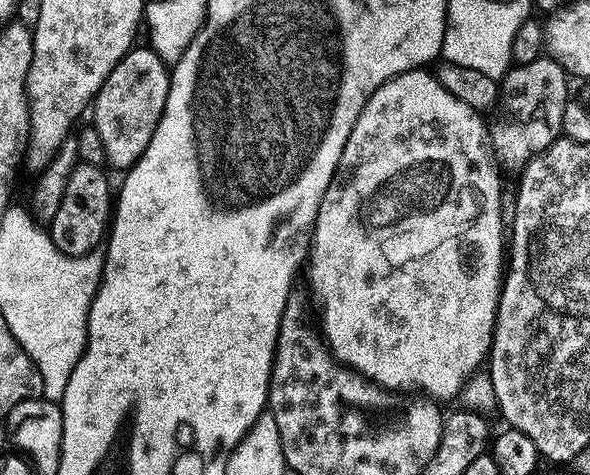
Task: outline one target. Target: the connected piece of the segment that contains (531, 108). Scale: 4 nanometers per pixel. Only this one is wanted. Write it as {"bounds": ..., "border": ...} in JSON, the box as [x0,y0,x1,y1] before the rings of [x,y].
{"bounds":[488,56,568,160],"border":[[[549,56],[507,70],[500,82],[498,119],[488,126],[488,138],[493,149],[510,150],[512,157],[526,160],[550,147],[562,134],[564,104],[568,100],[566,81],[566,70]]]}

